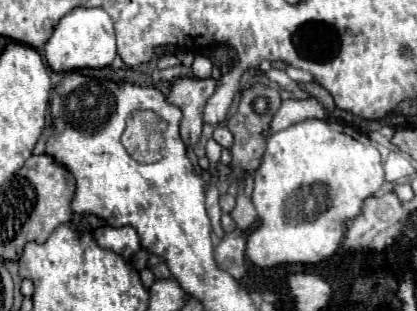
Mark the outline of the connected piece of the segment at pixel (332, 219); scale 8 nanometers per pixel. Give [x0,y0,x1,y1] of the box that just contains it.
[246,120,384,268]

